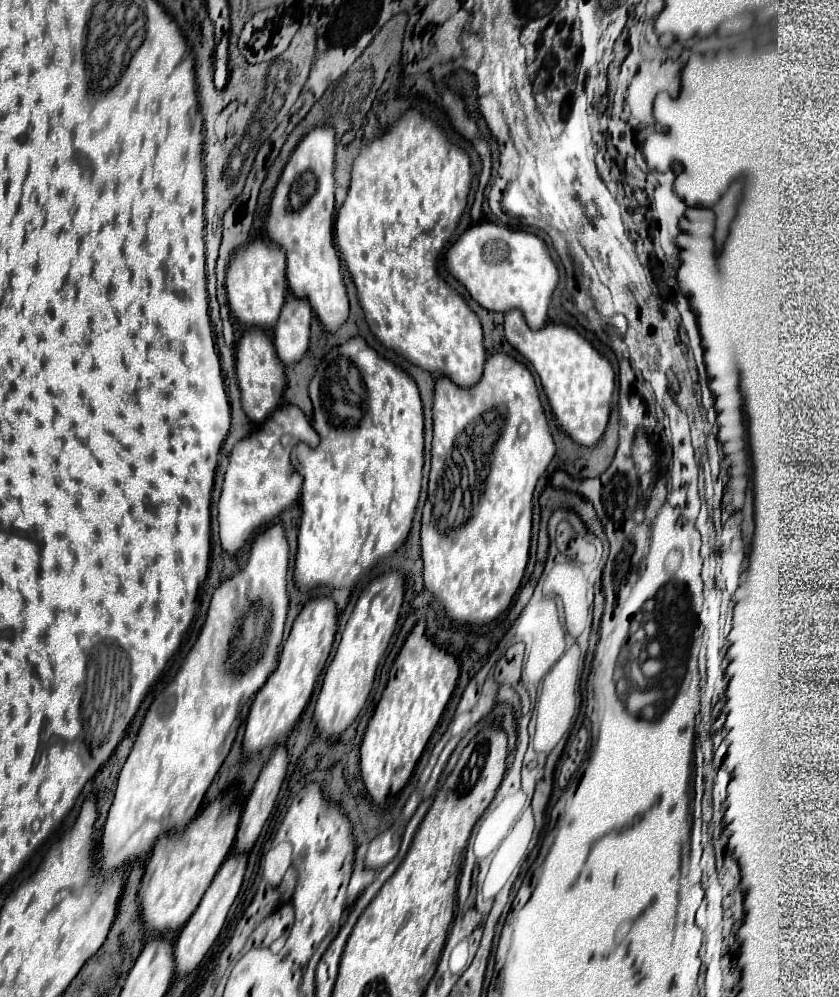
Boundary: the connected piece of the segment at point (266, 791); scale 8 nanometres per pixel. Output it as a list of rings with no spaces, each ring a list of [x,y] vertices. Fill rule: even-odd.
[[[279,744],[273,750],[265,768],[261,770],[259,780],[257,780],[251,796],[245,802],[241,824],[239,824],[235,846],[233,846],[235,854],[251,852],[253,844],[257,842],[257,838],[275,806],[285,772],[287,772],[287,748],[283,744]]]

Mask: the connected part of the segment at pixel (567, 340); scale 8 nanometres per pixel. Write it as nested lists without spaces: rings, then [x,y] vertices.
[[[519,310],[505,314],[505,338],[525,356],[537,370],[551,410],[559,426],[581,446],[595,446],[609,422],[611,398],[615,388],[615,372],[577,330],[563,324],[547,324],[541,330],[531,330]]]

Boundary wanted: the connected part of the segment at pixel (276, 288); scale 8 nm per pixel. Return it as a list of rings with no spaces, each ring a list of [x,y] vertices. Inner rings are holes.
[[[261,238],[249,242],[247,250],[243,250],[243,254],[231,262],[231,270],[227,270],[227,298],[233,316],[247,328],[261,328],[269,332],[269,328],[275,326],[287,296],[287,278],[283,278],[283,274],[283,250],[275,250],[271,242]]]

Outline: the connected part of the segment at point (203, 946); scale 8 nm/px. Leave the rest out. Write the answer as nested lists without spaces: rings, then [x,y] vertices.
[[[227,858],[227,862],[223,862],[219,874],[215,876],[215,882],[211,882],[211,886],[207,888],[207,894],[203,896],[203,902],[199,904],[199,914],[195,914],[195,918],[191,918],[191,922],[187,922],[187,930],[183,930],[183,934],[179,934],[179,938],[175,940],[175,978],[185,978],[189,976],[205,958],[205,954],[209,952],[209,948],[213,946],[213,942],[217,940],[227,912],[233,904],[233,900],[239,894],[241,882],[243,882],[243,874],[245,874],[245,866],[247,866],[247,858]]]

